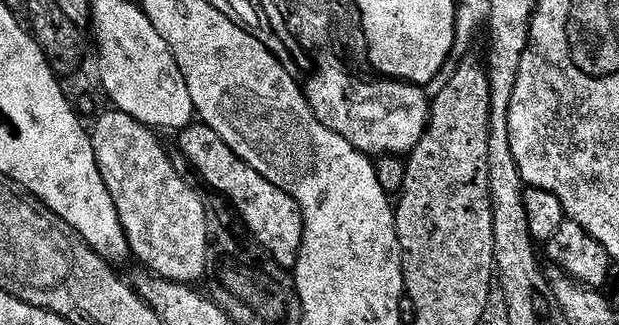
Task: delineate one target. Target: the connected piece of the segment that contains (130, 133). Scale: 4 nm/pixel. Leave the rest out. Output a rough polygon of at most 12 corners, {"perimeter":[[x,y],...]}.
{"perimeter":[[91,128],[130,253],[196,285],[211,254],[201,196],[154,129]]}

